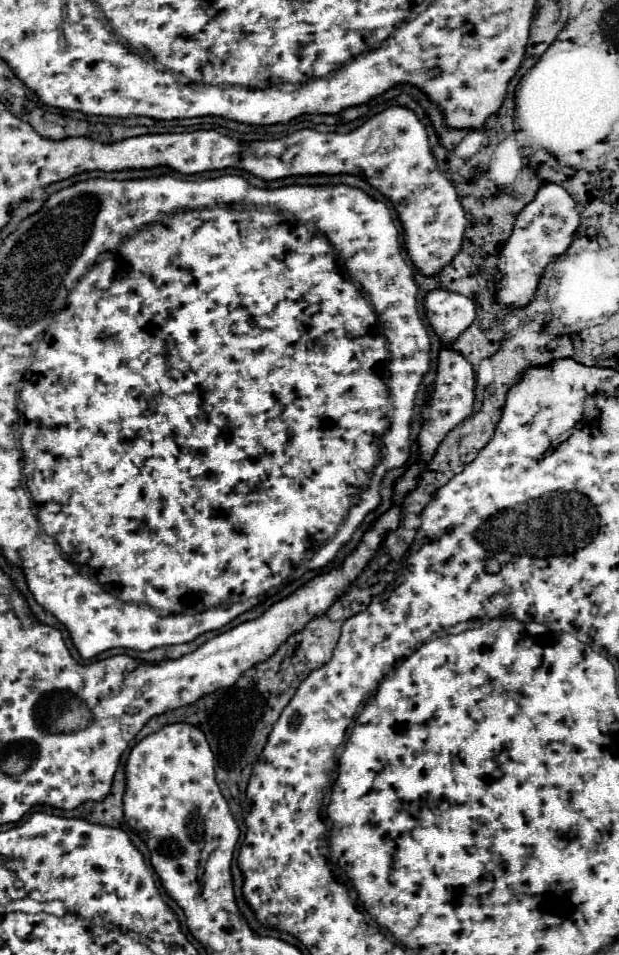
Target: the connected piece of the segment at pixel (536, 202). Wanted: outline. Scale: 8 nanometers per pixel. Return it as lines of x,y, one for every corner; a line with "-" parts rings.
545,183
535,195
535,199
517,215
513,233
501,251
499,261
503,271
501,275
503,287
499,291
499,301
507,305
527,305
529,299
533,297
541,271
555,255
561,255
569,247
577,225
579,211
573,197
561,185

